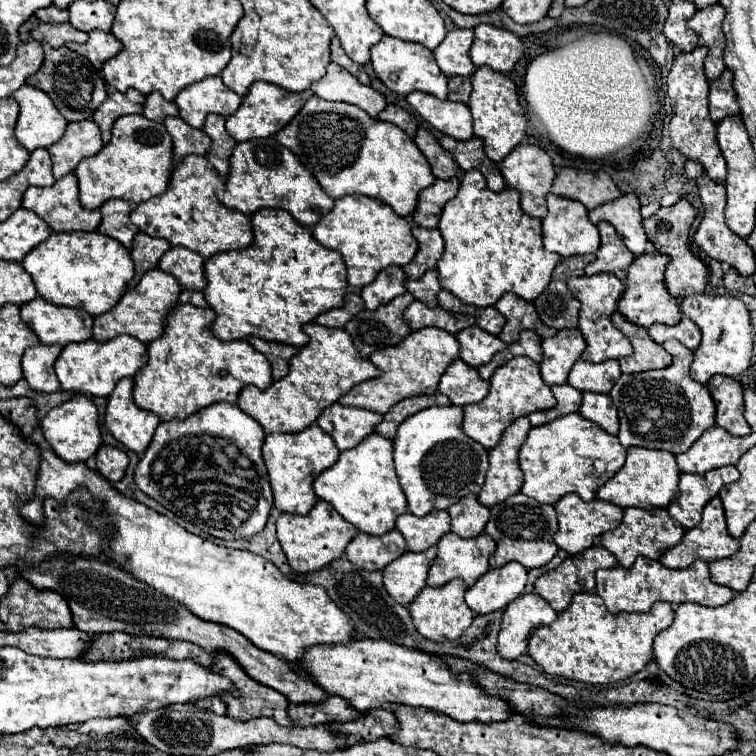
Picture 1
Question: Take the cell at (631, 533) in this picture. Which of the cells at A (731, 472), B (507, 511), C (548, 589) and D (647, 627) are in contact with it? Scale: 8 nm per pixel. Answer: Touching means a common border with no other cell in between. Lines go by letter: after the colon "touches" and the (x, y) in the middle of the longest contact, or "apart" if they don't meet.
A: touches (674, 519)
B: apart
C: touches (609, 552)
D: apart

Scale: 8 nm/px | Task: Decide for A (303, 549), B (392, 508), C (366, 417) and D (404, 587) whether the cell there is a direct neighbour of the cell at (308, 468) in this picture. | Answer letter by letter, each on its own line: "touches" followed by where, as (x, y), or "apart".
A: touches (300, 514)
B: touches (320, 473)
C: touches (328, 435)
D: apart

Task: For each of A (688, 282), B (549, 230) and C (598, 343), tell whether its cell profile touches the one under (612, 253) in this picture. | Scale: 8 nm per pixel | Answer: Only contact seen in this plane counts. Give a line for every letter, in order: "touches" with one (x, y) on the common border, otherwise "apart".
A: apart
B: touches (599, 239)
C: touches (605, 272)

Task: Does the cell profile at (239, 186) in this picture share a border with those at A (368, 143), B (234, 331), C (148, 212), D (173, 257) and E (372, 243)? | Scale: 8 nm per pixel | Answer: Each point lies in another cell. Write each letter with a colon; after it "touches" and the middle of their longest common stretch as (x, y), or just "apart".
A: touches (304, 167)
B: touches (286, 211)
C: touches (226, 205)
D: apart
E: touches (324, 215)

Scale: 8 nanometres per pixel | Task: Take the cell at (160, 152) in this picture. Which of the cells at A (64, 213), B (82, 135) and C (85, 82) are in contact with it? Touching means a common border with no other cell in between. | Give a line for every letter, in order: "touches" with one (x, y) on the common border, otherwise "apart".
A: touches (78, 195)
B: touches (87, 157)
C: apart

